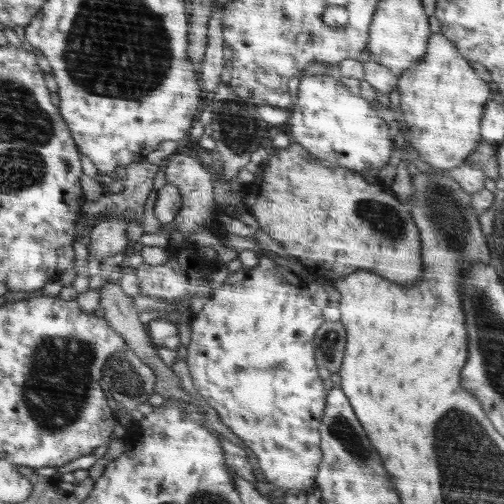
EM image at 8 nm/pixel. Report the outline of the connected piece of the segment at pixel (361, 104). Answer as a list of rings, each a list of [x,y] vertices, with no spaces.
[[[326,74],[300,76],[297,96],[288,121],[291,141],[308,149],[312,156],[355,173],[371,168],[381,170],[389,164],[393,146],[388,134],[390,124],[379,118],[364,97],[353,94],[339,79]]]

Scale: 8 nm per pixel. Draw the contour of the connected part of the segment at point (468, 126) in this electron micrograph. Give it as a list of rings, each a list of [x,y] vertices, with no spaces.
[[[440,30],[431,34],[427,43],[426,55],[418,59],[412,67],[406,69],[397,79],[400,107],[402,110],[403,128],[408,146],[418,151],[418,156],[434,169],[446,170],[465,164],[466,157],[480,143],[480,125],[483,120],[485,104],[491,100],[488,81],[476,75],[476,71],[462,55],[454,42],[451,42]]]

